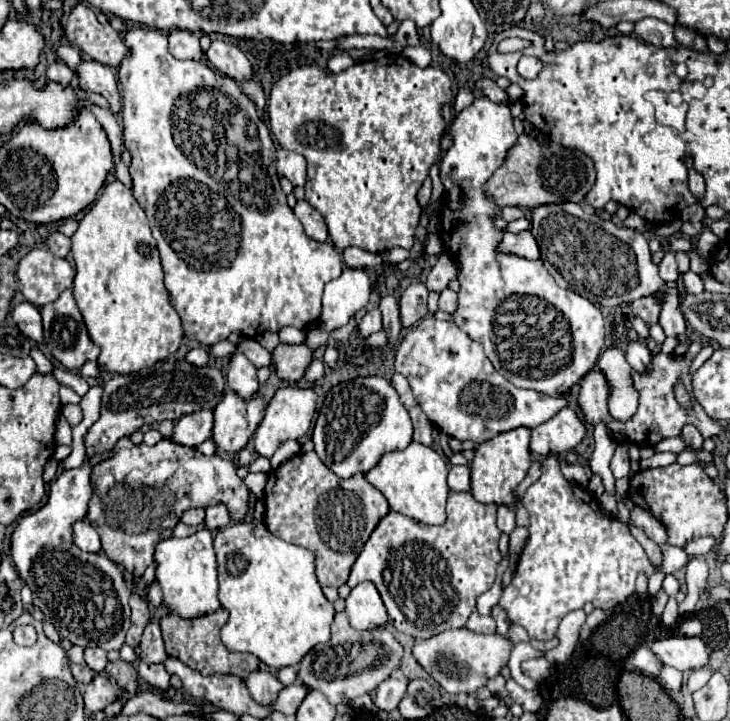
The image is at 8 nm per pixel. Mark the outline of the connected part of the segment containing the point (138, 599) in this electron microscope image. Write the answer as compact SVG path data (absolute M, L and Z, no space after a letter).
M137 591L131 593L131 629L127 633L127 645L135 647L141 639L141 633L145 629L145 625L151 619L151 609L149 603L145 601L145 597L141 597Z

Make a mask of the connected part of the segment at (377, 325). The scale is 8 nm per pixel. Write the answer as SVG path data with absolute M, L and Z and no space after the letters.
M379 309L367 311L365 317L363 317L361 323L359 323L359 333L361 333L363 337L367 337L367 335L371 335L371 333L375 333L375 331L381 331L381 329L383 329L381 321L383 321L383 319L381 319L381 311L379 311Z

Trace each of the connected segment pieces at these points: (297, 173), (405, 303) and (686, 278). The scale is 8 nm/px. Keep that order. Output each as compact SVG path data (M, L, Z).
M277 149L277 173L287 177L293 185L305 185L305 159L299 153Z
M411 283L401 299L399 299L399 307L401 307L401 323L405 327L415 325L419 319L423 319L427 315L427 287L423 283Z
M687 271L687 273L683 275L683 283L685 283L685 289L687 289L691 295L699 295L699 293L703 291L703 283L701 283L701 279L699 279L693 271Z

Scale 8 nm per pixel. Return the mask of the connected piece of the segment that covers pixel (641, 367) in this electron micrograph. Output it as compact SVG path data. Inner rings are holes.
M629 341L627 347L625 347L625 357L629 361L629 365L639 371L639 373L645 373L649 367L651 367L651 353L649 349L639 343L639 341Z

